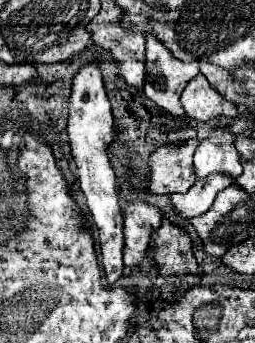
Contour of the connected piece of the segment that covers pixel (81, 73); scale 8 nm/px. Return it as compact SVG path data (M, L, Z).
M85 65L73 77L67 133L69 133L71 153L77 163L81 191L87 199L87 207L89 207L91 217L99 231L105 279L107 279L107 283L113 283L123 275L123 269L125 269L125 265L123 265L125 237L123 237L123 215L121 215L119 199L117 199L117 191L115 191L115 173L111 169L111 163L109 163L109 157L105 151L105 147L113 141L113 115L111 115L111 105L109 105L107 93L103 89L101 71L97 65Z

